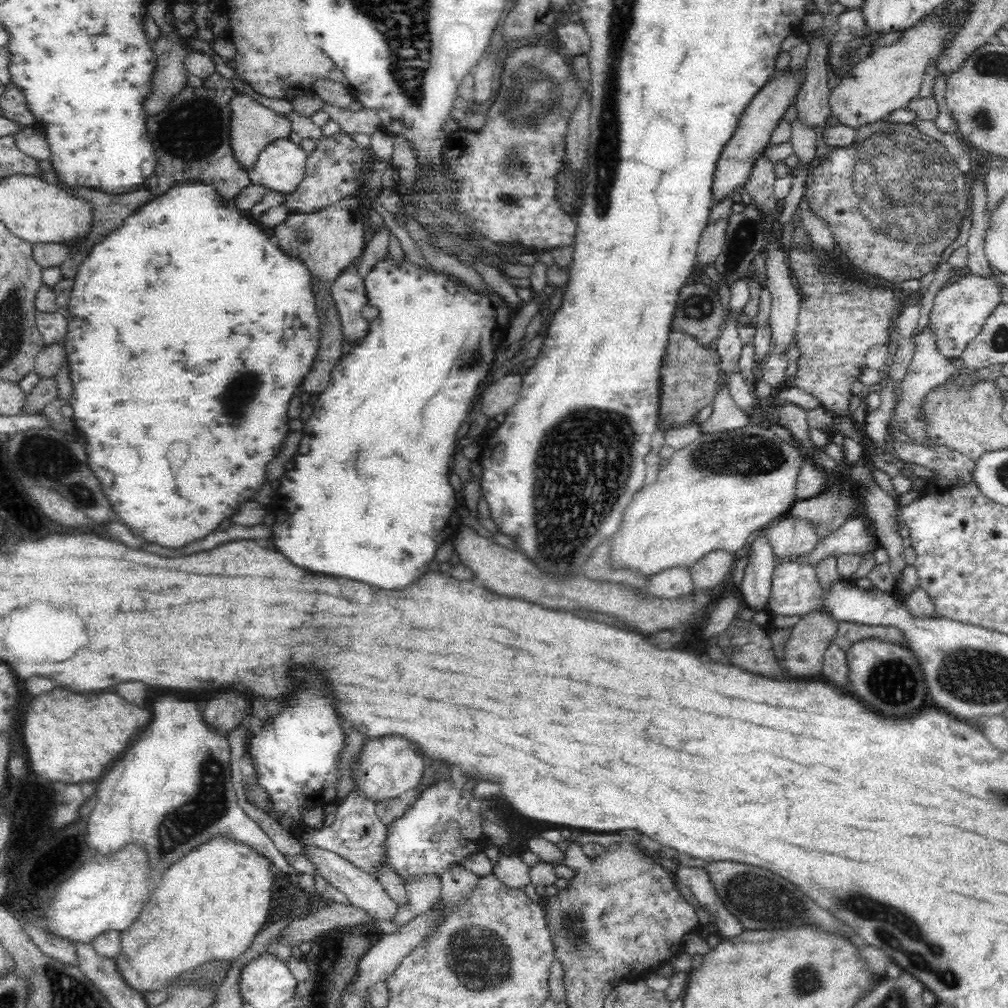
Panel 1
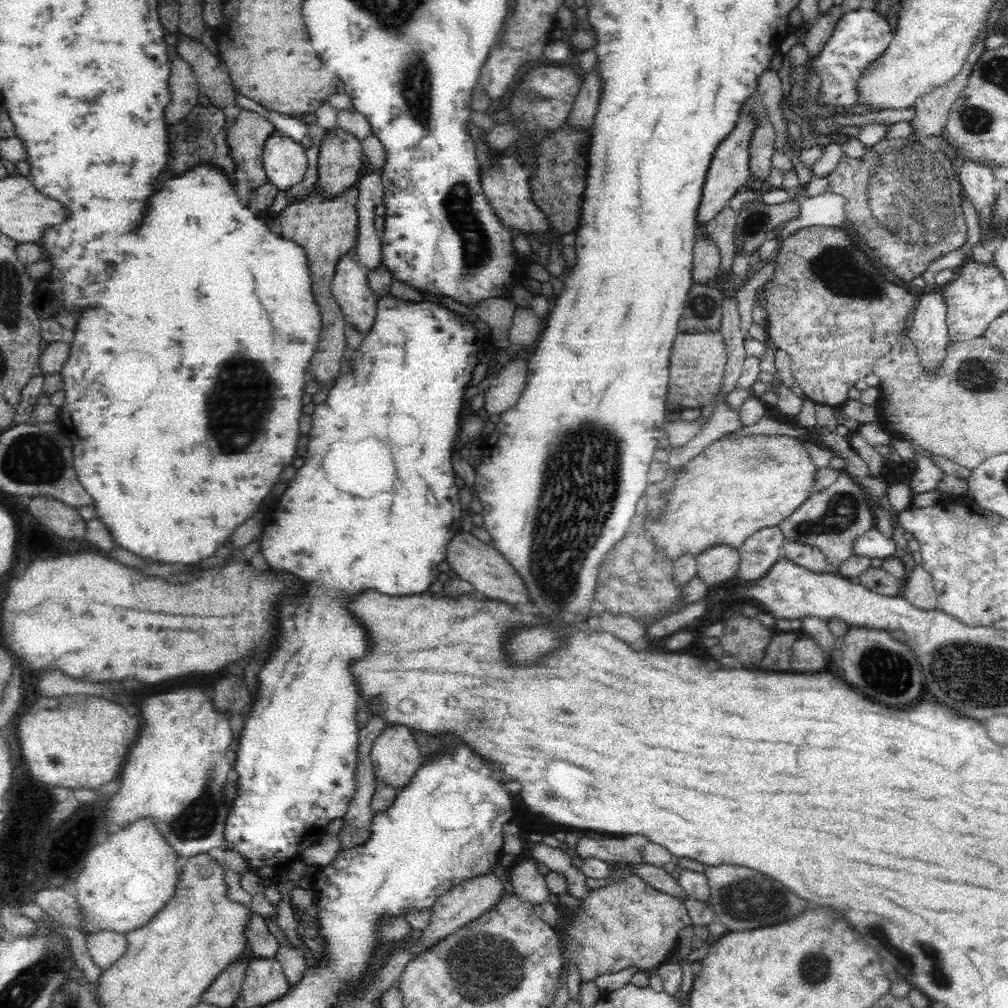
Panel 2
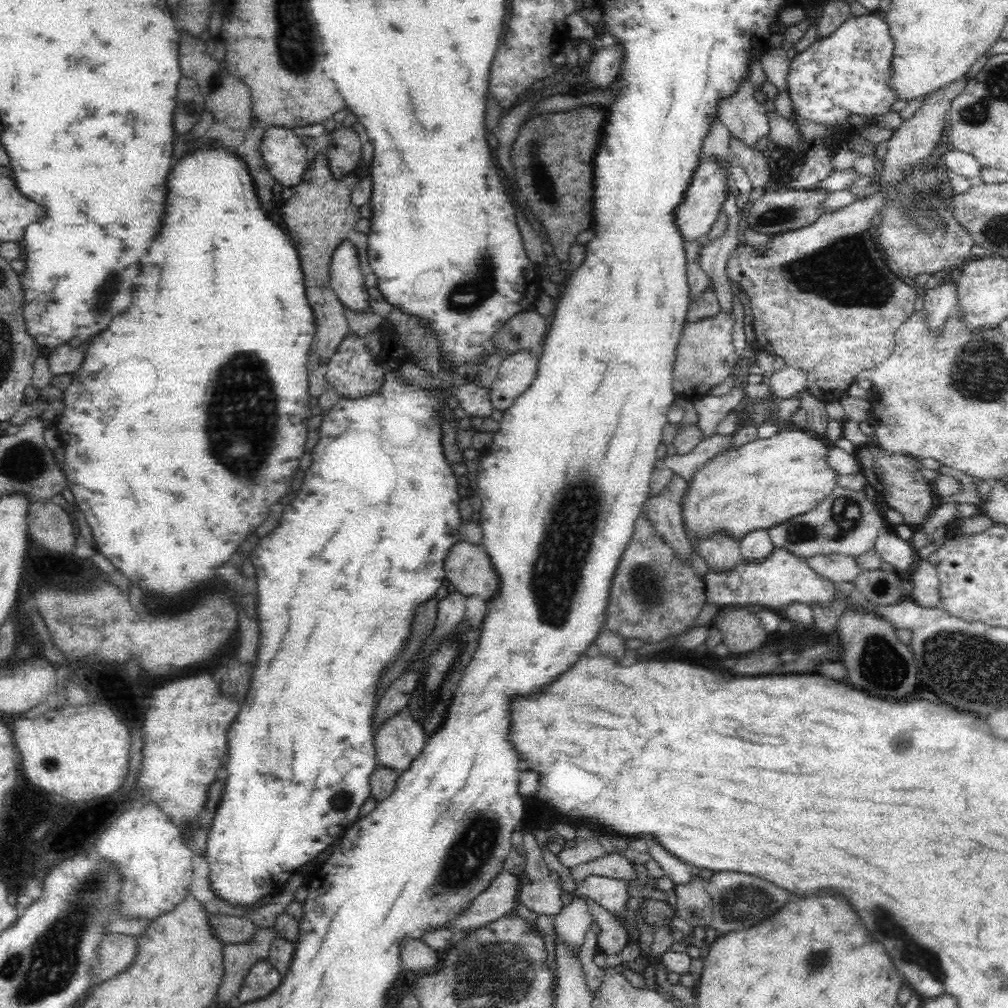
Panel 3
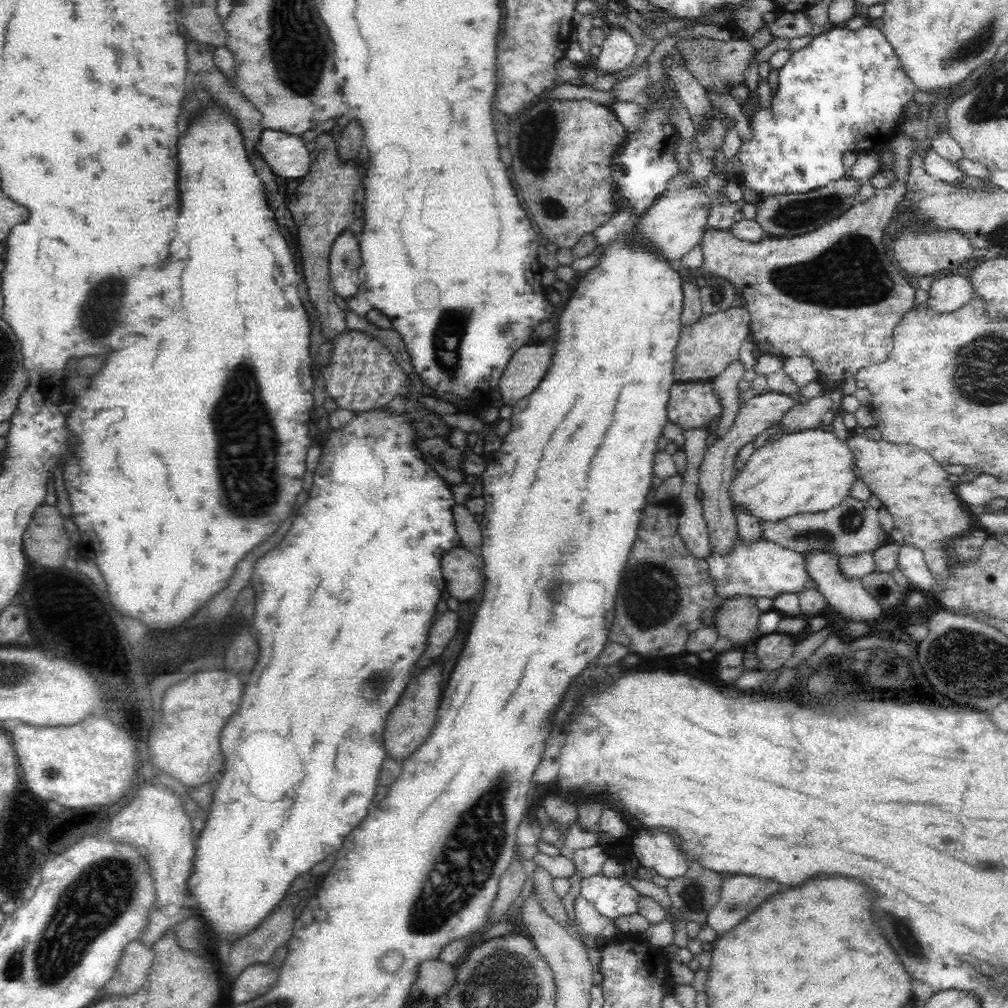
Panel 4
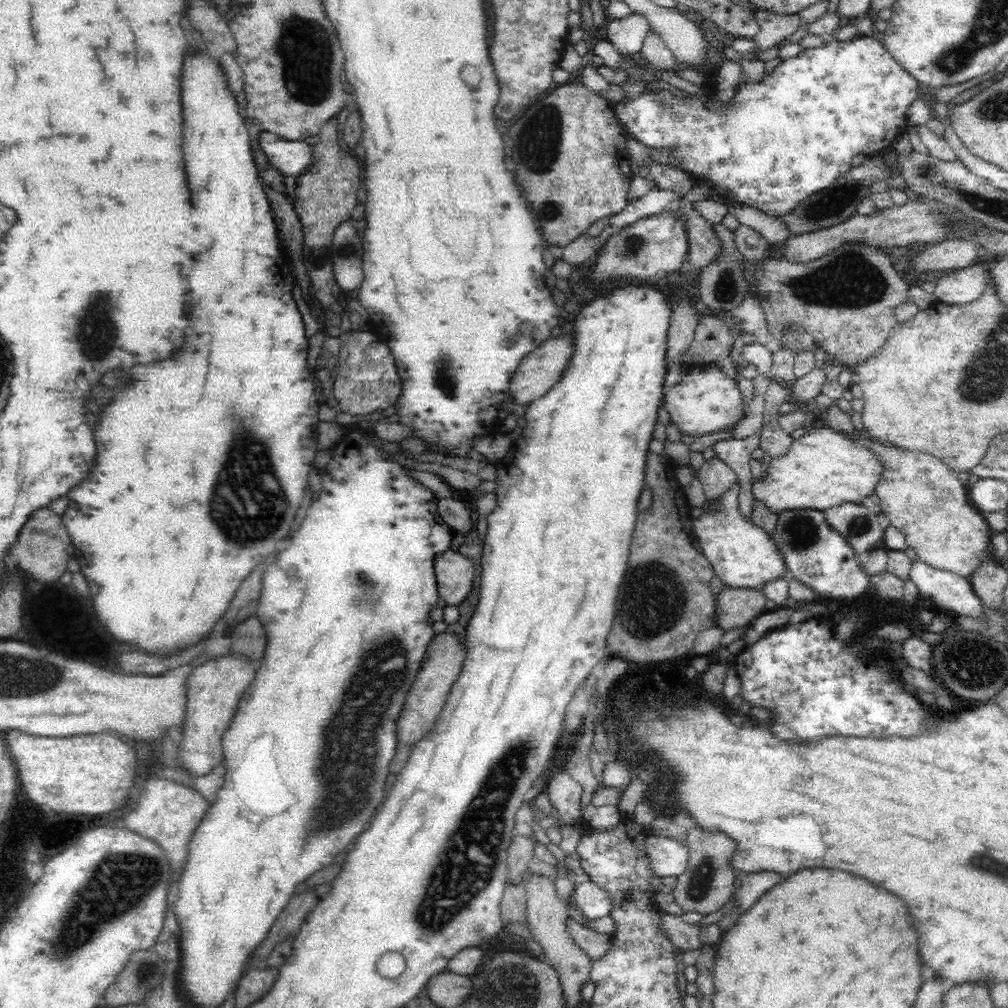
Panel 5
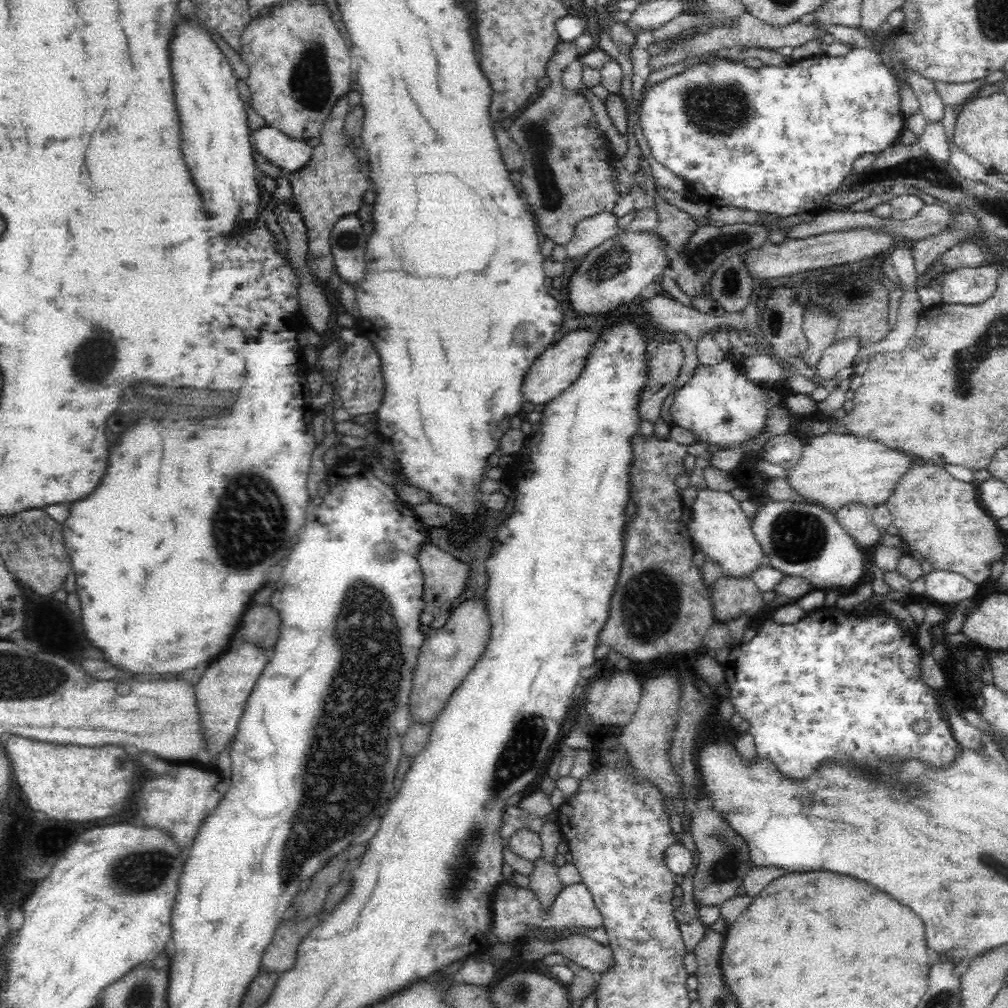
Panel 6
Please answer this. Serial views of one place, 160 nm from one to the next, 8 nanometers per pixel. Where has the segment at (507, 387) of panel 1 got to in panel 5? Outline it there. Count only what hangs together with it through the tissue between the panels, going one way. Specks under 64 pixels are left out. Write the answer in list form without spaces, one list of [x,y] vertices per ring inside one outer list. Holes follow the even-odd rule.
[[[564,334],[557,338],[550,338],[543,342],[536,350],[529,352],[521,359],[520,366],[513,374],[509,382],[509,390],[513,394],[517,404],[528,404],[536,399],[542,398],[557,382],[569,365],[569,359],[573,355],[572,335]]]

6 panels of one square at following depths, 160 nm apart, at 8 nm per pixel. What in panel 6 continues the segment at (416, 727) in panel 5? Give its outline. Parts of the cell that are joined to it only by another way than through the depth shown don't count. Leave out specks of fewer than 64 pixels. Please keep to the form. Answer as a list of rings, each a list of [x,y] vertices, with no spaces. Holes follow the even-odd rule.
[[[472,597],[448,613],[442,628],[426,636],[413,672],[409,710],[411,722],[431,722],[437,718],[469,671],[480,662],[488,646],[489,630],[485,597]]]

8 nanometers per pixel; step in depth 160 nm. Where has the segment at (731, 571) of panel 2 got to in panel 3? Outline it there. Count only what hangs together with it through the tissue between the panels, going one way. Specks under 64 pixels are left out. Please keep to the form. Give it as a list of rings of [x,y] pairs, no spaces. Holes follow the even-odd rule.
[[[714,533],[698,542],[697,551],[712,570],[730,570],[743,561],[739,539],[731,534]]]

